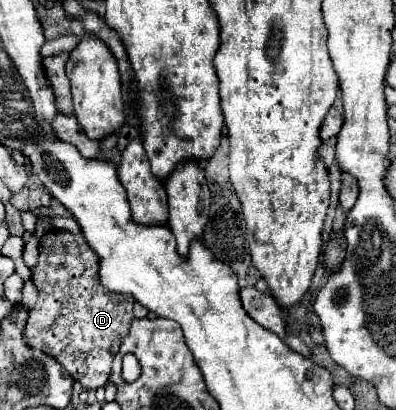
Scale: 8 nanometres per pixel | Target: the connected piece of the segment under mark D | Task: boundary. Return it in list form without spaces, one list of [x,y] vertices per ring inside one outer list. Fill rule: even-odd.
[[[52,229],[46,235],[42,235],[40,259],[34,267],[34,277],[32,277],[40,295],[38,295],[36,305],[30,309],[30,317],[24,327],[28,345],[52,355],[86,389],[98,389],[106,385],[112,359],[118,353],[122,341],[126,339],[130,321],[134,319],[132,315],[134,298],[131,295],[106,293],[102,285],[98,283],[96,267],[98,267],[98,257],[90,251],[82,233],[74,235],[70,231]]]

